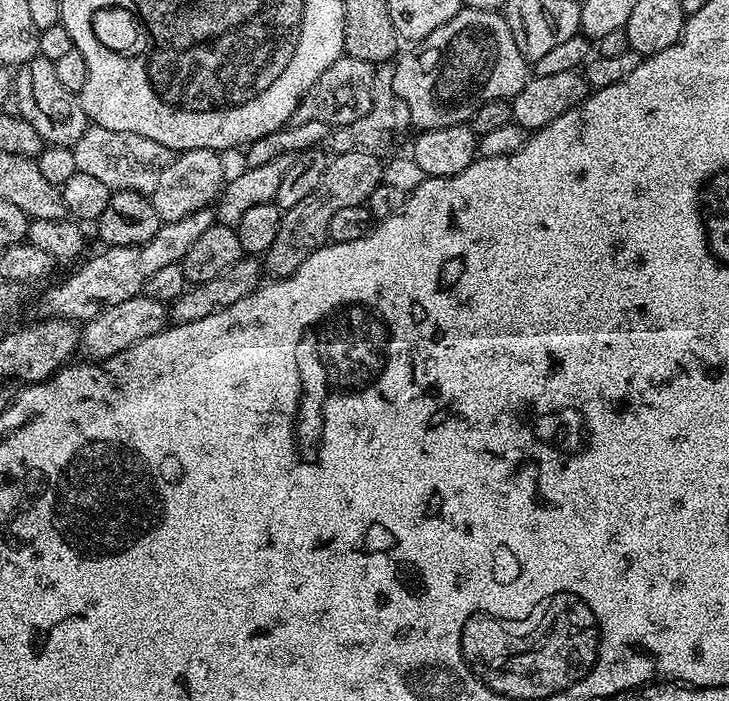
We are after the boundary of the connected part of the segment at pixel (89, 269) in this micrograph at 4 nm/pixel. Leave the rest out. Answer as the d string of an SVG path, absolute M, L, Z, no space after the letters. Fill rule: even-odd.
M211 207L203 208L194 214L186 214L186 218L178 218L178 222L161 223L158 234L154 234L150 242L139 246L105 247L97 256L89 255L77 272L70 273L45 294L44 308L48 311L45 313L52 318L83 322L94 318L106 306L115 306L118 302L126 302L126 298L141 295L154 273L165 266L180 264L186 250L190 250L194 241L216 221L215 211Z

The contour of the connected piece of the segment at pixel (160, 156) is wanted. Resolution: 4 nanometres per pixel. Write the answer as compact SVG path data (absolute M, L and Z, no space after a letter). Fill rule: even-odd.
M89 123L87 130L71 147L74 154L76 170L82 174L90 174L106 182L113 192L130 190L151 194L158 187L158 178L162 178L162 170L170 166L174 158L173 152L162 142L154 142L150 138L142 138L142 134L130 134L126 130L106 130L106 126Z

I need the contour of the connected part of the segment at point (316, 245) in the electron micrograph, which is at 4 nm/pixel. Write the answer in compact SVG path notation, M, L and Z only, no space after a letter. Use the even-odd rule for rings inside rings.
M338 152L329 159L322 179L310 198L302 198L298 206L287 209L280 217L278 238L274 238L274 246L262 257L262 268L269 277L285 280L292 276L310 254L323 248L328 240L330 218L338 214L346 206L367 205L370 194L382 183L384 164L381 157L372 152Z

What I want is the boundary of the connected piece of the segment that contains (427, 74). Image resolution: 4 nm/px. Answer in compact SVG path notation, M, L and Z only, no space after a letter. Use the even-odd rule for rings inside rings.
M463 7L458 14L454 14L454 18L450 18L450 22L446 22L446 26L438 26L434 34L409 48L412 48L409 52L399 53L392 68L392 89L398 98L402 98L402 102L406 102L406 106L410 106L412 124L425 132L468 124L472 115L486 106L486 102L511 101L530 79L529 61L518 50L514 34L510 34L510 26L499 11Z

